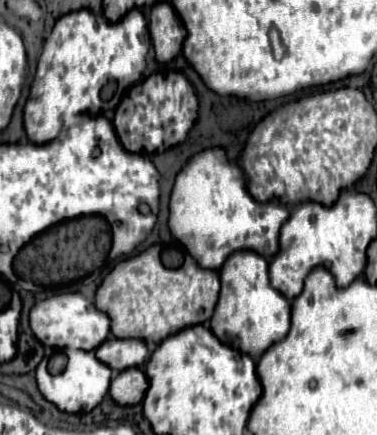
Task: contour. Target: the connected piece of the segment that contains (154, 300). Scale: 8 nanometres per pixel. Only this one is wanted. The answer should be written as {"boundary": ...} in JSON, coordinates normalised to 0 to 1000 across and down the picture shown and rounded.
{"boundary":[[[422,561],[406,563],[393,572],[366,582],[347,595],[326,595],[316,600],[300,623],[273,641],[268,660],[257,664],[257,678],[252,678],[252,706],[263,715],[279,715],[294,733],[294,766],[316,779],[379,779],[385,789],[427,789],[438,775],[491,756],[491,752],[507,752],[507,747],[528,747],[528,743],[549,743],[565,724],[565,710],[576,701],[576,687],[581,687],[584,671],[584,639],[576,623],[554,623],[554,618],[538,618],[523,605],[517,595],[501,584],[491,586],[485,602],[485,577],[475,568],[438,568],[430,575],[430,566]]]}

